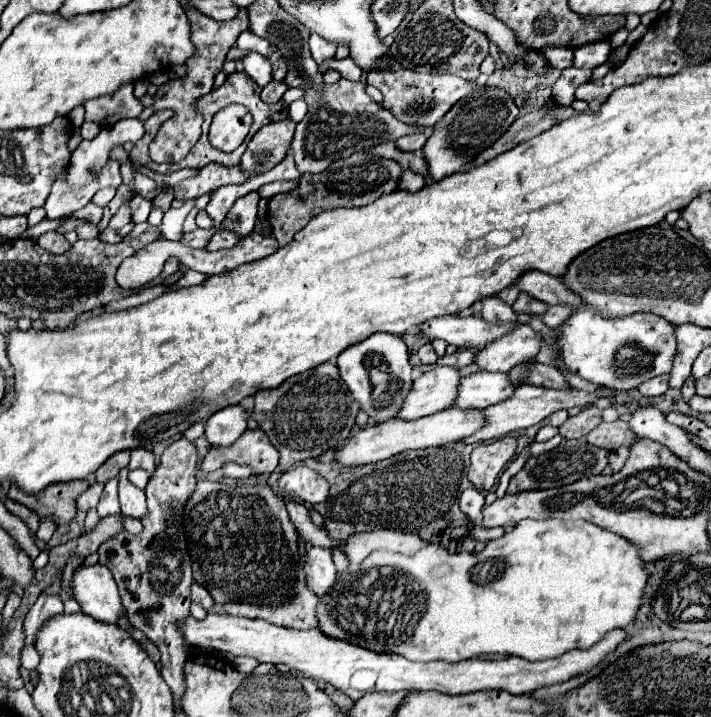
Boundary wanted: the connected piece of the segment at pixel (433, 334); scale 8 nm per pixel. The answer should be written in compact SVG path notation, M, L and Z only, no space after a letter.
M440 316L436 320L420 324L418 334L428 338L428 342L442 338L446 344L452 344L456 348L480 350L488 342L512 332L514 328L514 324L488 324L480 316Z

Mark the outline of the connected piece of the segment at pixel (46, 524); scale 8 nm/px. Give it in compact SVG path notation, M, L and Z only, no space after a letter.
M40 520L40 528L36 530L36 536L38 536L40 540L48 542L48 540L52 538L54 530L56 530L56 524L54 524L54 520Z

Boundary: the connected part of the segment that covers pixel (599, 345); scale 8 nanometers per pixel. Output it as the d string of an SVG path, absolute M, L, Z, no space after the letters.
M580 306L556 328L556 348L562 368L614 392L630 392L642 382L668 374L676 356L674 326L654 314L604 318L594 308Z

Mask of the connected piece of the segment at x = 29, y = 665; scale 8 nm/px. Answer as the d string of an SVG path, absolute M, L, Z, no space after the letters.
M24 646L24 648L20 650L20 664L22 664L26 670L36 670L38 662L40 662L40 656L38 656L38 652L34 650L34 646Z

